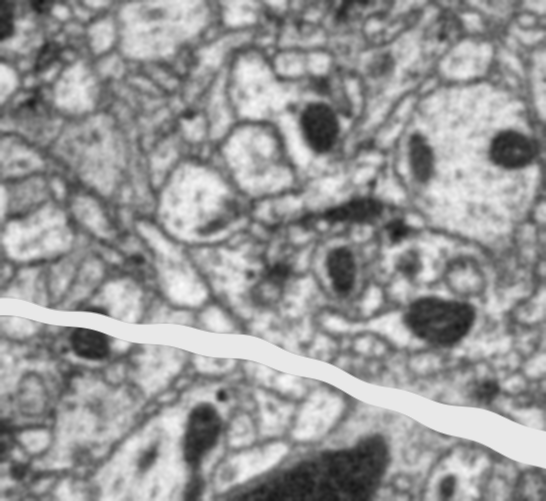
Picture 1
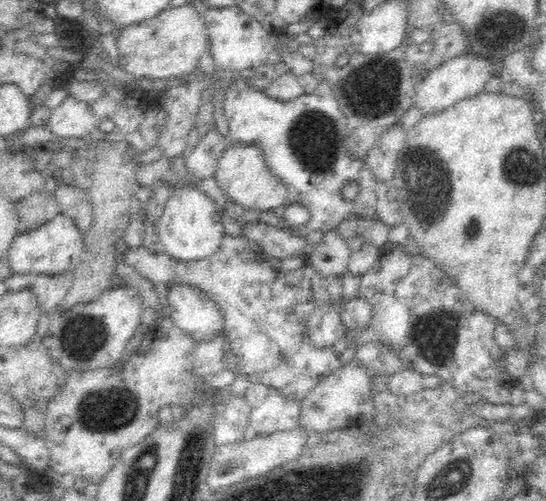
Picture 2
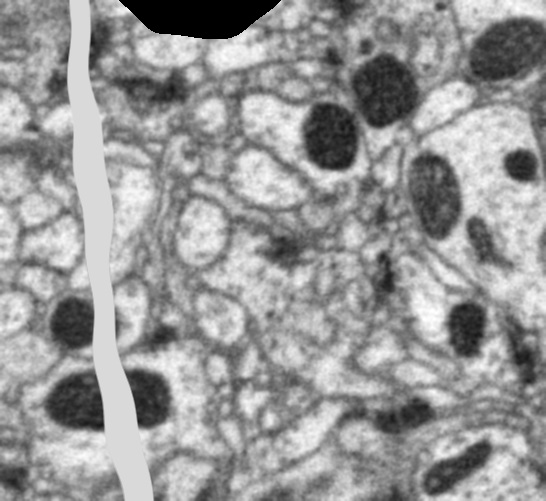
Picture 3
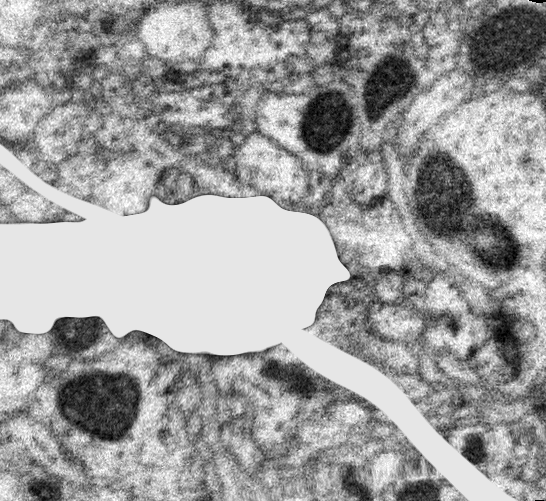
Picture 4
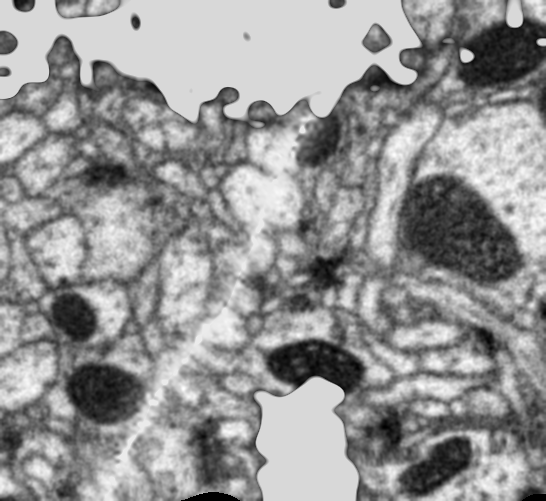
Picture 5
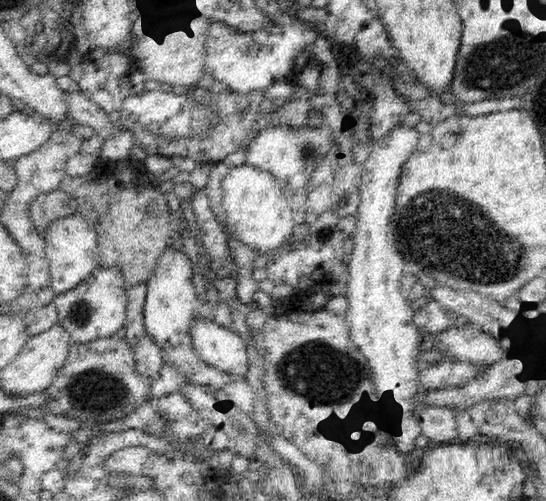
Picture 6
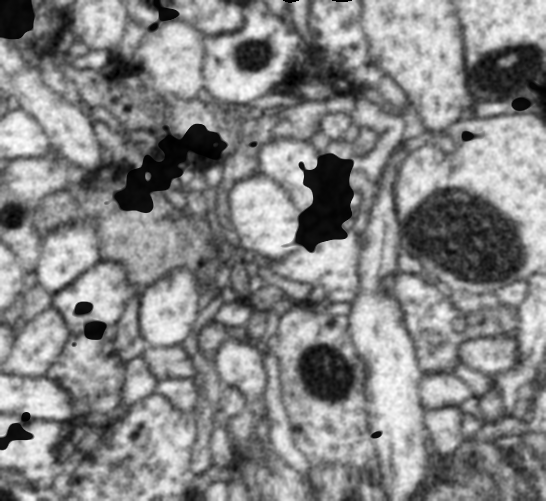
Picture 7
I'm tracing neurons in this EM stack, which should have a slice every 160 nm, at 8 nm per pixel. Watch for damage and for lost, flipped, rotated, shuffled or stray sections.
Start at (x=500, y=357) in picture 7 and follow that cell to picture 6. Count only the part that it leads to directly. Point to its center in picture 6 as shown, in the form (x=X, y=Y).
(x=465, y=343)

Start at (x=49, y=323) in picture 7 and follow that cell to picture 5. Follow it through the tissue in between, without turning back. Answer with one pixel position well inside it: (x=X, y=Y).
(x=18, y=382)

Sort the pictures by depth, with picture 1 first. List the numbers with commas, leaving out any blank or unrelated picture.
1, 2, 3, 4, 5, 6, 7

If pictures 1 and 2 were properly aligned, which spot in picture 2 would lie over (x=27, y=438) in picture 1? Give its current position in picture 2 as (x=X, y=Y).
(x=29, y=445)

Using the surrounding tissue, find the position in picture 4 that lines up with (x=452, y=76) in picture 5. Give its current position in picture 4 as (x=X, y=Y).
(x=454, y=71)

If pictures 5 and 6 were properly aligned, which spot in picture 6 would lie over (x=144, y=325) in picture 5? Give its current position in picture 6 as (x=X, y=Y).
(x=142, y=323)

